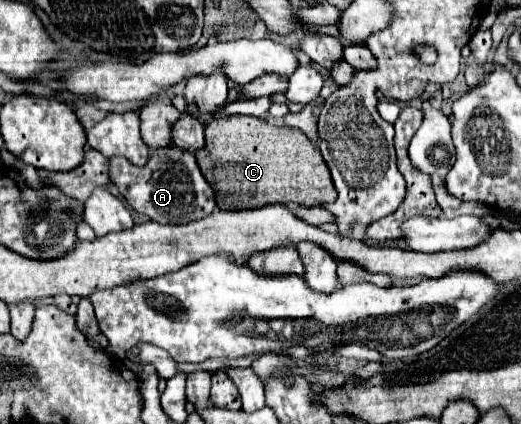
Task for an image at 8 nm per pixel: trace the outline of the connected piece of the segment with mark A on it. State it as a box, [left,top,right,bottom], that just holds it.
[109,144,215,224]

